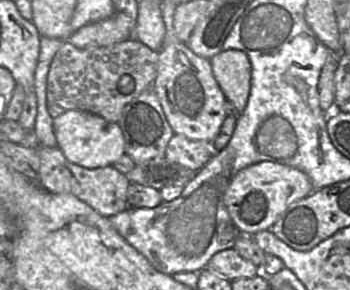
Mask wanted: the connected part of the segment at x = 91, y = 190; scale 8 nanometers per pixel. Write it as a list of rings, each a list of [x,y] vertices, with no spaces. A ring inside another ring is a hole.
[[[35,143],[40,158],[39,184],[54,194],[72,194],[88,204],[99,214],[110,217],[128,207],[127,189],[131,184],[125,174],[112,166],[88,169],[69,162],[60,148]]]

